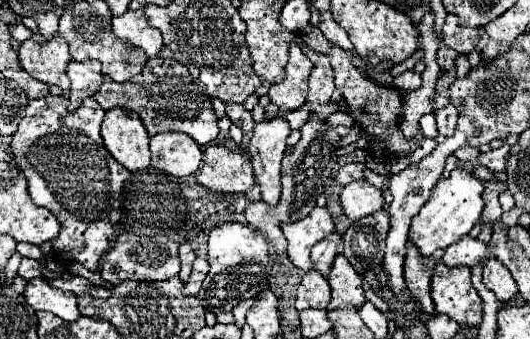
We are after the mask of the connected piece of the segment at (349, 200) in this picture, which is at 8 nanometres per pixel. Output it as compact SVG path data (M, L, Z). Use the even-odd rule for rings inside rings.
M356 180L356 182L346 184L340 194L340 202L342 202L344 214L350 220L360 220L386 206L382 190L372 186L366 180Z

